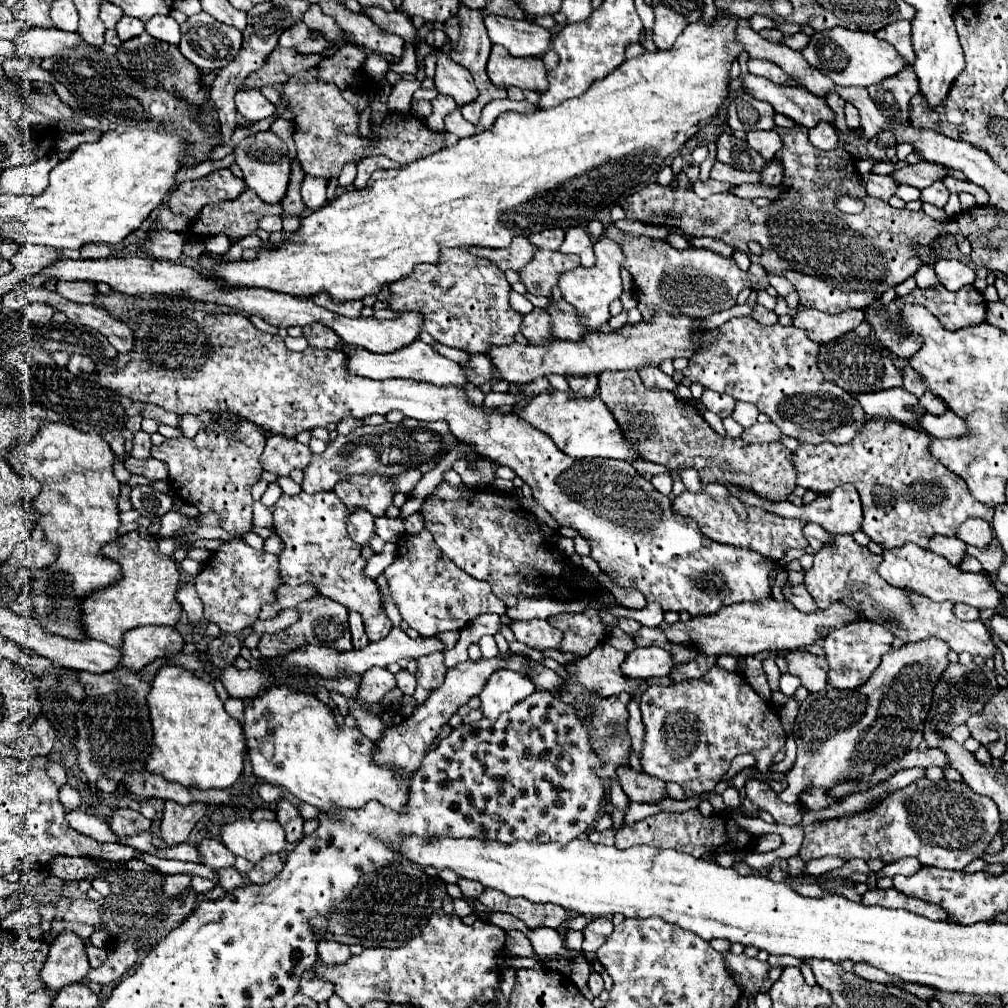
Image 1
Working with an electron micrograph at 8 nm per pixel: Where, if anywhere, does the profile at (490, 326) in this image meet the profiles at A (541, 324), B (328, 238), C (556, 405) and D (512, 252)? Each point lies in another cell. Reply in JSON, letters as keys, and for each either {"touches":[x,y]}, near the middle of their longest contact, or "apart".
{"A":{"touches":[520,323]},"B":{"touches":[427,262]},"C":"apart","D":{"touches":[485,259]}}

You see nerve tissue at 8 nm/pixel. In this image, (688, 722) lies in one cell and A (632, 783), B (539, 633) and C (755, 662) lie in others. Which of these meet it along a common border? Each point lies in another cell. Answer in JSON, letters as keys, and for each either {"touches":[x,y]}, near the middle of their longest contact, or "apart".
{"A":{"touches":[654,776]},"B":"apart","C":{"touches":[753,688]}}

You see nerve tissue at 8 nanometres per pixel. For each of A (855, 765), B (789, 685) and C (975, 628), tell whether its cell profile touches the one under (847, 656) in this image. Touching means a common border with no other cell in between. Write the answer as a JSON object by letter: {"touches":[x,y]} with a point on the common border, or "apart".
{"A":{"touches":[866,680]},"B":"apart","C":{"touches":[881,626]}}

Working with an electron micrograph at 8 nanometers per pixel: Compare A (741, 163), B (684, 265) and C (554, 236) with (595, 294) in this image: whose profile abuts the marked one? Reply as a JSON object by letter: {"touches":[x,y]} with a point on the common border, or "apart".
{"A":"apart","B":{"touches":[618,247]},"C":"apart"}

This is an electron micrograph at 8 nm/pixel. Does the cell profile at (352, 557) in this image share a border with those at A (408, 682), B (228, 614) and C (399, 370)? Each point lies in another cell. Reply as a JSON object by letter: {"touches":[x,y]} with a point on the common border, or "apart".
{"A":"apart","B":{"touches":[277,569]},"C":"apart"}

